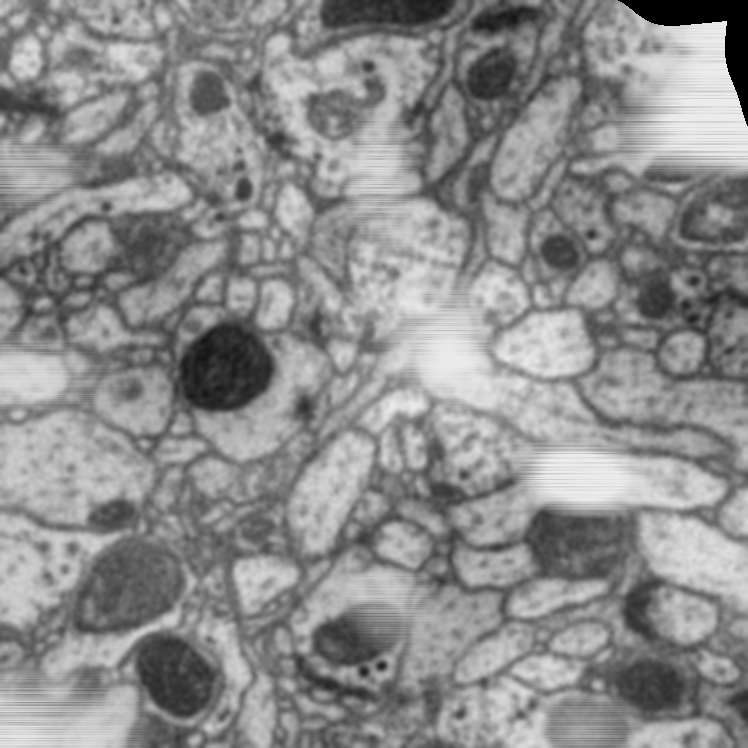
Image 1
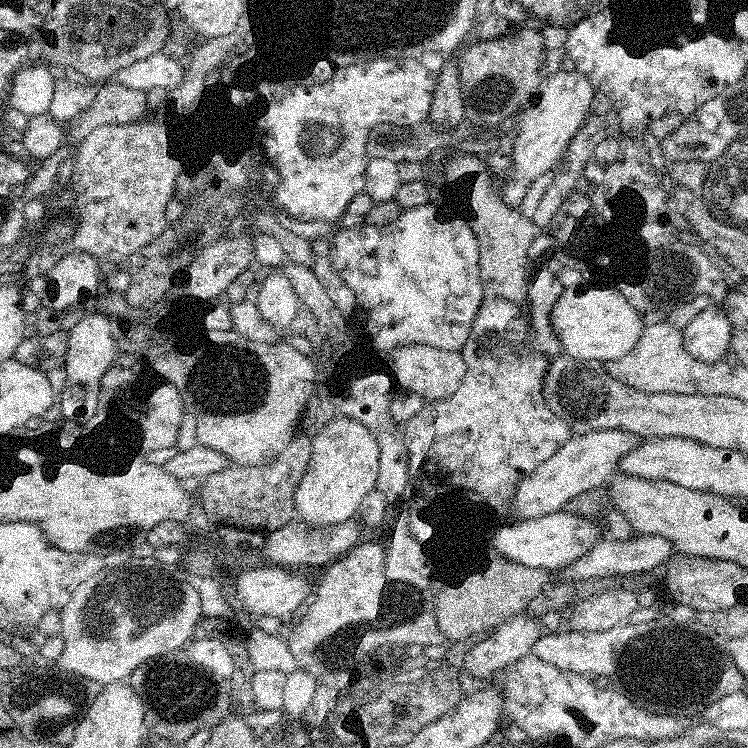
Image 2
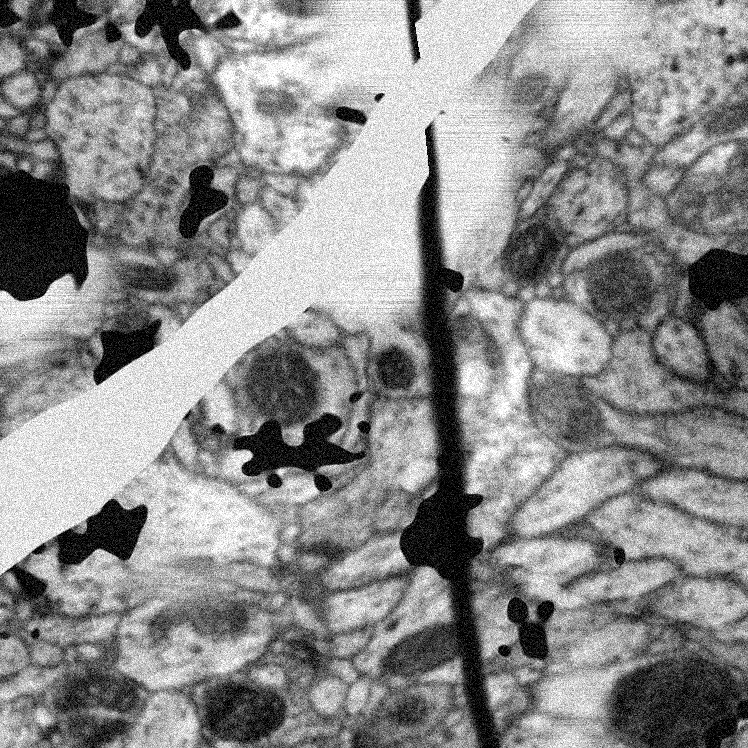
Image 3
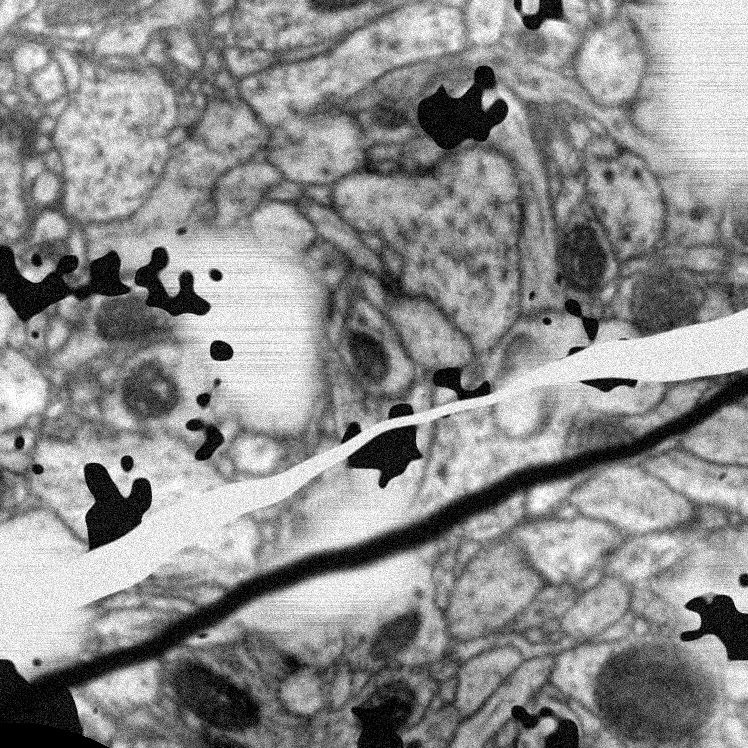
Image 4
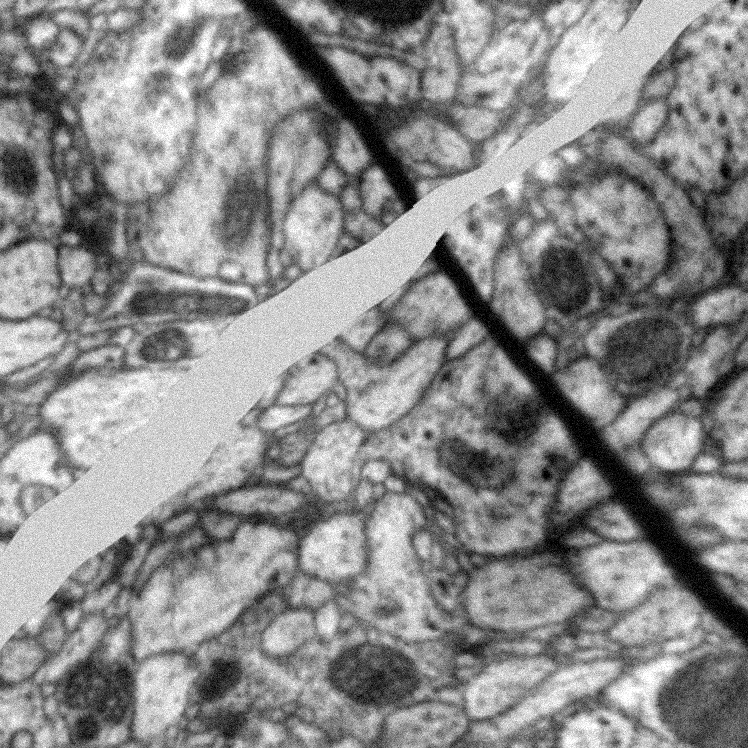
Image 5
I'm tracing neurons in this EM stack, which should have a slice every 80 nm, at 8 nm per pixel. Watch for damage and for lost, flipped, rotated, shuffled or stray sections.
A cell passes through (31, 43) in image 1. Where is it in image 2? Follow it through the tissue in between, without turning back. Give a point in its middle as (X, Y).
(33, 89)

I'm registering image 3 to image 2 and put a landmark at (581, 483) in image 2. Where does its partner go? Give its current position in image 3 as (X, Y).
(571, 508)

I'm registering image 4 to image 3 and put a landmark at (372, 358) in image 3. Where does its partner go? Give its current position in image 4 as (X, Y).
(345, 336)

